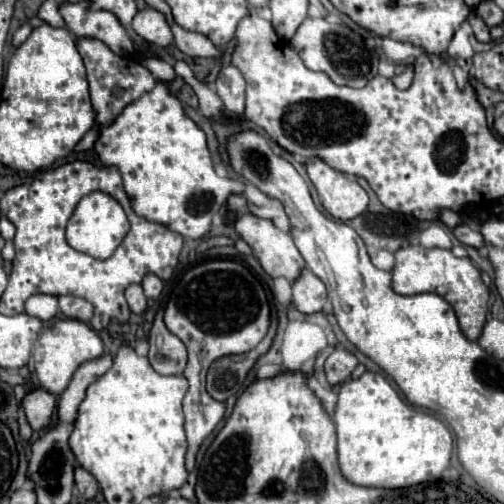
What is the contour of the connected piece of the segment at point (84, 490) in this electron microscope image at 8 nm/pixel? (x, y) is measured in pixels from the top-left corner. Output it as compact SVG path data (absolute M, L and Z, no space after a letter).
M77 466L75 470L75 484L77 484L77 490L79 494L85 498L85 500L93 500L97 496L97 490L99 490L99 484L95 480L95 476L91 472L87 472L85 468Z

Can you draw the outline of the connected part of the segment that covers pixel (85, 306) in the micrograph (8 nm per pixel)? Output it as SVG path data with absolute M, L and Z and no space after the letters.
M59 296L59 308L67 318L75 318L81 322L89 322L93 316L91 302L77 296Z

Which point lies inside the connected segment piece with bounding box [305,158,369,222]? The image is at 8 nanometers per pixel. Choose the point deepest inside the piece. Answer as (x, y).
(344, 199)

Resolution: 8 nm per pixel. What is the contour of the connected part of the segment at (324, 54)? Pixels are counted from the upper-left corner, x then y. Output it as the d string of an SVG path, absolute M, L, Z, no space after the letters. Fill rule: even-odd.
M305 18L293 34L291 46L309 70L325 72L339 86L363 88L373 76L377 76L377 54L365 46L359 34L343 24L331 24L323 18Z

